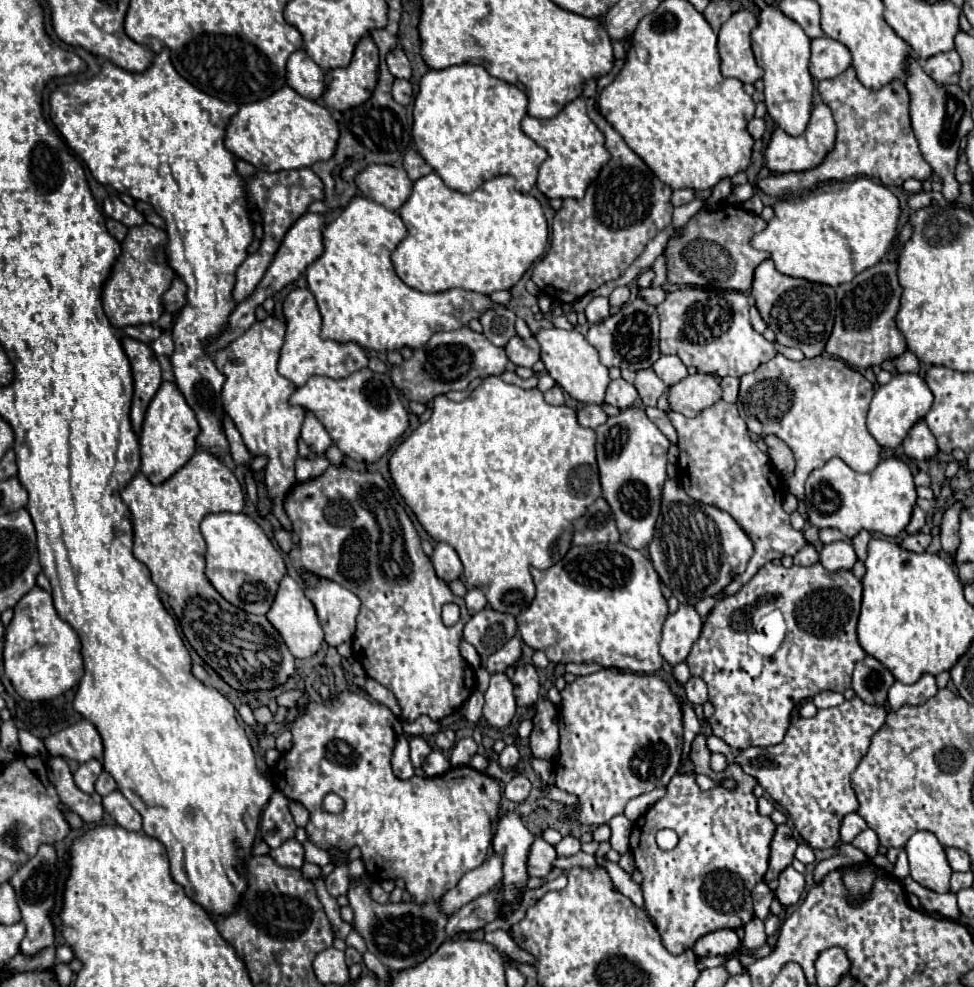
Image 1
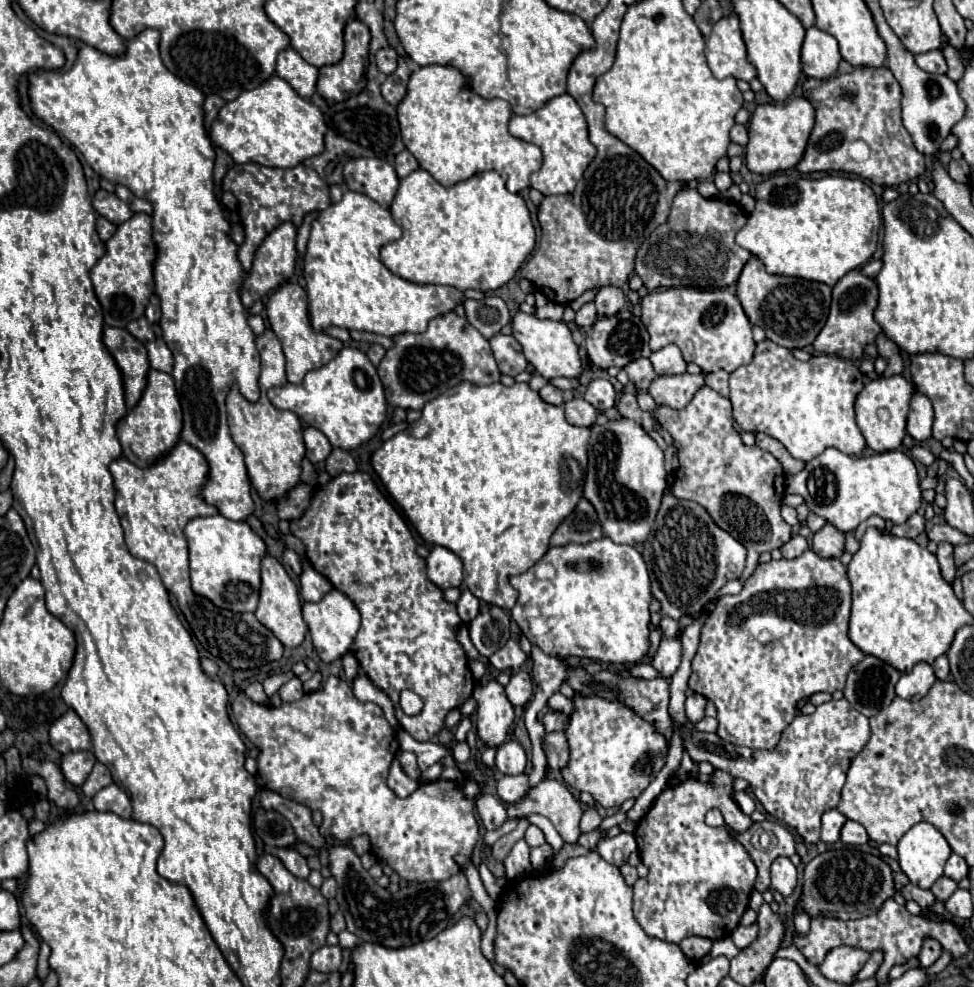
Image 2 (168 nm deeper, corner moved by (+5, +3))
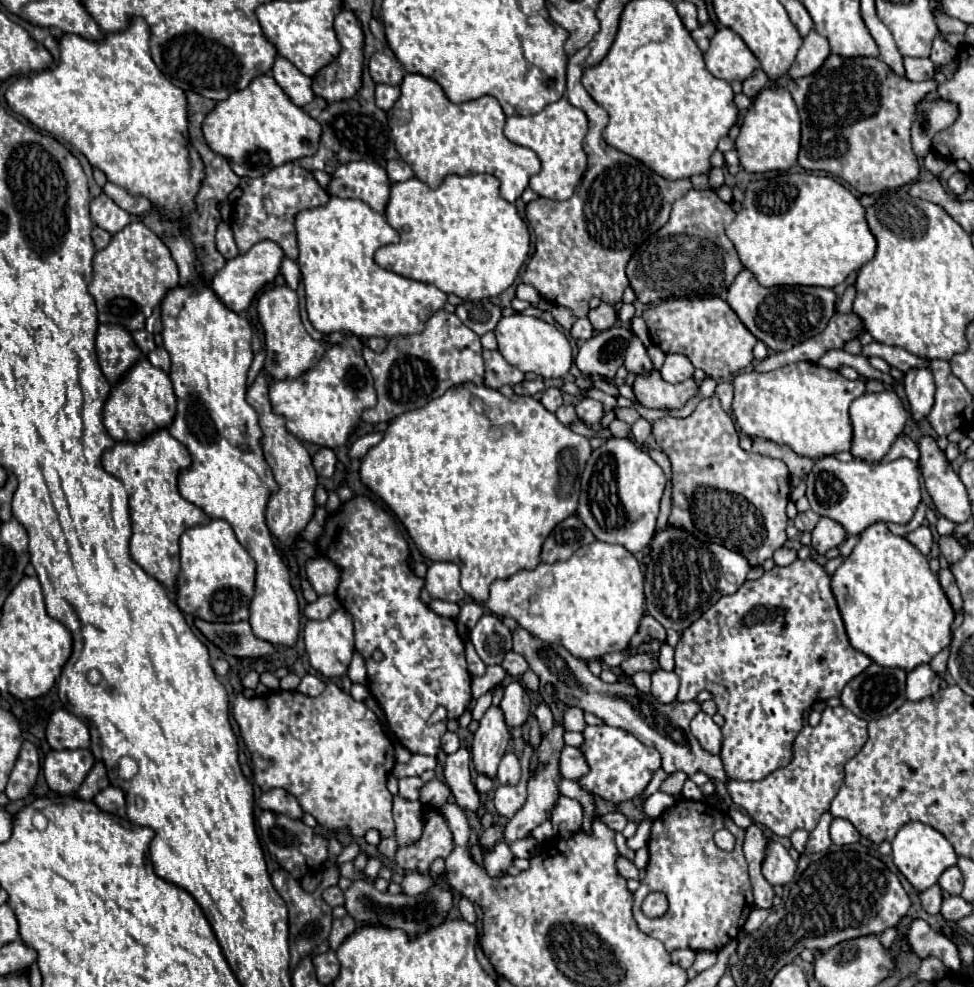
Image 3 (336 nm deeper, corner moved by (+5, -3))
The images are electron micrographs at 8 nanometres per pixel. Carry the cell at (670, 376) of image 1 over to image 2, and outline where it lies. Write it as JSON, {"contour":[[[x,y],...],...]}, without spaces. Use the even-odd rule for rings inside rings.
{"contour":[[[669,344],[649,356],[657,374],[683,374],[687,362],[681,356],[681,350],[675,344]]]}

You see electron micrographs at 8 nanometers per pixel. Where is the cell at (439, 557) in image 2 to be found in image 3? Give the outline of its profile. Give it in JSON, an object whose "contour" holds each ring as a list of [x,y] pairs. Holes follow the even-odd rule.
{"contour":[[[433,562],[429,564],[425,576],[425,590],[431,598],[441,598],[447,602],[463,602],[465,594],[459,586],[459,566],[453,562]]]}

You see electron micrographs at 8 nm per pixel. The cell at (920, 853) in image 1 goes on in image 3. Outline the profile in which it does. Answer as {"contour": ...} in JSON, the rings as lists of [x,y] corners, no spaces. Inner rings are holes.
{"contour":[[[909,822],[905,824],[895,840],[891,842],[893,846],[893,862],[895,866],[899,868],[899,872],[911,882],[911,886],[917,890],[917,892],[923,892],[927,888],[931,888],[933,884],[937,884],[939,876],[953,864],[957,864],[957,856],[953,852],[953,846],[949,844],[949,840],[937,832],[935,828],[927,826],[927,824],[921,824],[921,822]]]}

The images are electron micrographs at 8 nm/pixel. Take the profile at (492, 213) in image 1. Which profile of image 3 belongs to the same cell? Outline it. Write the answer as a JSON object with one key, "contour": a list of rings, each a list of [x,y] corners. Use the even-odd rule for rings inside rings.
{"contour":[[[491,174],[447,176],[437,190],[431,190],[419,178],[395,182],[391,186],[391,198],[385,216],[387,222],[399,232],[401,240],[397,244],[387,244],[379,248],[377,264],[399,276],[433,284],[445,294],[457,294],[465,300],[483,300],[499,296],[515,282],[519,268],[523,266],[529,254],[529,228],[517,214],[515,204],[499,196],[499,182]]]}

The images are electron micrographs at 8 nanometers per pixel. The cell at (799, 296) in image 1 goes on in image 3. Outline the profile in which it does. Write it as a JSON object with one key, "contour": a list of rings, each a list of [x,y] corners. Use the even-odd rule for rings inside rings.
{"contour":[[[741,270],[727,292],[727,302],[747,326],[747,330],[765,342],[773,352],[783,352],[817,336],[835,312],[835,294],[819,286],[773,286],[765,288],[751,270]]]}

